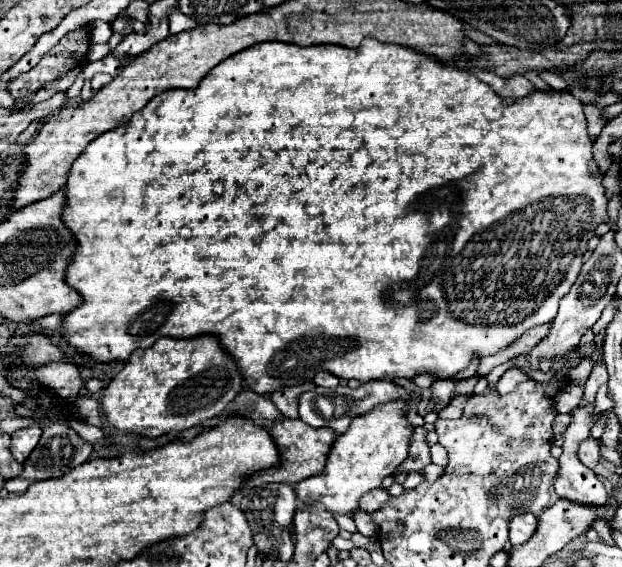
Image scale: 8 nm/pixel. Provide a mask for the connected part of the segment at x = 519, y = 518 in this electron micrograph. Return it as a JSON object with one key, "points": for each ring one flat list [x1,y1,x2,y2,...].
{"points":[[521,513,515,515,509,523,509,533,511,533,511,543,513,545,521,545,525,543,533,531,537,529,537,517,533,513]]}

